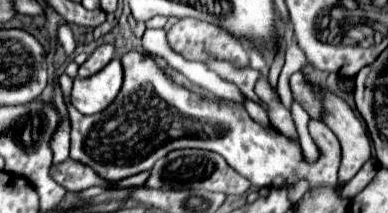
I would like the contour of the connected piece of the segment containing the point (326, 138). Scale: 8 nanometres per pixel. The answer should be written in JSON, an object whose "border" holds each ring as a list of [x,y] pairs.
{"border":[[[129,51],[121,57],[123,65],[123,87],[115,101],[103,111],[93,117],[85,117],[77,111],[71,113],[71,159],[91,167],[103,181],[119,181],[123,177],[149,171],[151,165],[159,159],[165,157],[169,151],[191,147],[191,149],[205,149],[223,155],[223,159],[245,179],[251,181],[253,187],[291,187],[299,179],[309,179],[311,185],[337,185],[337,169],[339,169],[339,157],[341,157],[341,147],[335,137],[335,133],[323,123],[323,121],[309,121],[309,133],[319,147],[319,161],[317,163],[307,163],[301,147],[283,137],[281,133],[269,133],[265,127],[255,123],[243,105],[225,101],[225,103],[215,103],[197,97],[195,93],[175,85],[163,71],[161,67],[147,55]]]}

